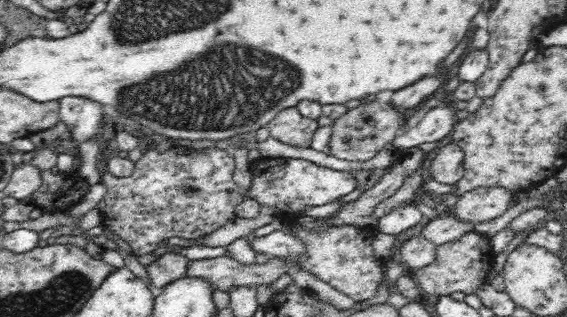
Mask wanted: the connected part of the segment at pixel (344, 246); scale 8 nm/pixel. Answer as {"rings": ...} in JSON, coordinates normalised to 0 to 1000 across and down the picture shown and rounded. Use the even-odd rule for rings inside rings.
{"rings":[[[587,713],[577,729],[538,732],[527,726],[519,735],[538,773],[541,795],[526,826],[517,830],[538,842],[552,868],[559,868],[566,886],[580,893],[587,912],[601,918],[624,943],[624,950],[644,950],[661,931],[668,893],[679,890],[677,823],[658,808],[658,748],[663,735],[658,719],[630,719],[626,713]]]}

